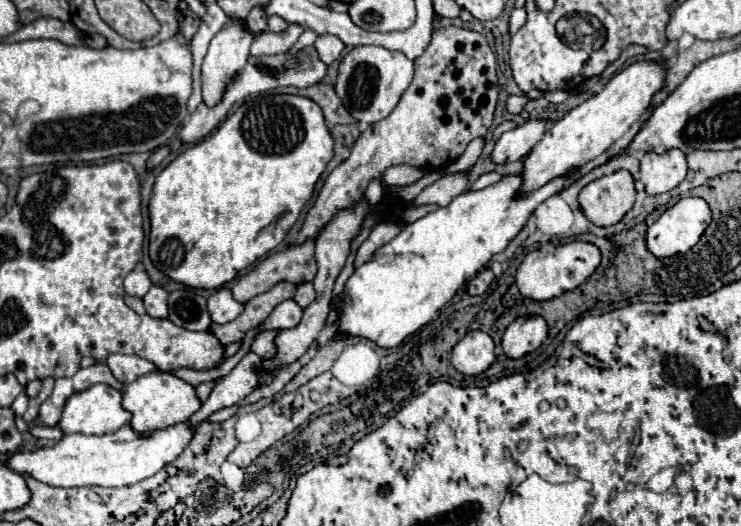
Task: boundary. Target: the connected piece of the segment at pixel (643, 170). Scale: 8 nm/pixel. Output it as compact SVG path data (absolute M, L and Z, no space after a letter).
M666 150L662 154L646 152L640 162L640 182L650 196L664 194L676 188L686 178L686 158L680 150Z

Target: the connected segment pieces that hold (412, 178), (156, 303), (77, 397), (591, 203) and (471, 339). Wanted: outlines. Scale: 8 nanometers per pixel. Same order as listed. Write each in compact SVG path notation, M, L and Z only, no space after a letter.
M392 166L384 174L384 184L386 186L406 186L418 182L422 176L424 176L424 172L420 168L414 168L414 166Z
M152 286L142 300L144 300L148 316L152 316L152 318L166 318L168 316L168 304L166 304L168 292L164 288Z
M94 384L92 388L76 392L66 400L58 428L64 434L86 434L86 436L98 434L100 436L100 434L116 432L118 428L128 424L128 420L130 420L130 414L122 408L122 392L118 392L106 384Z
M618 170L586 184L578 202L584 216L594 226L614 226L632 208L636 198L634 178L628 170Z
M482 330L468 332L454 348L452 348L452 366L462 372L476 376L484 372L494 362L494 342Z

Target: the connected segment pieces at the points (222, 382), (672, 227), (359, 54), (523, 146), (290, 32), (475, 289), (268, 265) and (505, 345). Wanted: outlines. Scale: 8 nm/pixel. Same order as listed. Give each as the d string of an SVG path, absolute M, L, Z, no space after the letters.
M248 352L228 376L224 376L216 382L210 398L188 420L188 424L194 428L200 422L204 422L212 412L226 408L226 406L232 406L232 404L238 404L244 396L248 396L258 386L258 374L254 372L254 368L258 364L260 364L258 356L254 352Z
M682 198L678 200L672 208L668 208L646 232L646 244L648 250L656 256L656 258L668 258L668 256L676 256L682 252L688 252L704 234L704 230L708 228L708 224L712 222L712 214L708 204L702 198Z
M356 46L342 58L338 66L336 92L342 98L346 110L358 122L374 124L386 118L396 108L402 94L410 86L412 76L414 64L402 52L392 52L382 46Z
M542 118L540 120L526 120L524 124L504 132L494 146L492 160L496 164L522 160L542 140L548 124L550 122L542 120Z
M290 24L284 32L262 32L252 44L252 56L274 56L288 52L306 28L300 24Z
M490 268L480 270L480 272L476 274L476 278L472 278L472 280L468 282L468 294L470 294L470 296L484 294L484 292L488 290L488 286L490 286L492 280L494 280L494 274L492 274Z
M306 240L302 246L292 246L284 252L272 254L262 260L254 270L244 274L234 286L232 294L240 304L246 304L250 298L270 290L276 282L312 282L316 276L316 258L314 258L314 240Z
M522 316L516 318L502 336L502 350L508 358L522 358L546 340L548 326L540 316Z

